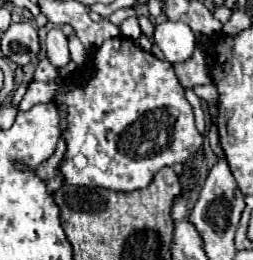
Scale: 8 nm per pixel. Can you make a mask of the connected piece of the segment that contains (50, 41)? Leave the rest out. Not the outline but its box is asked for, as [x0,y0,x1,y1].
[45,28,71,68]

